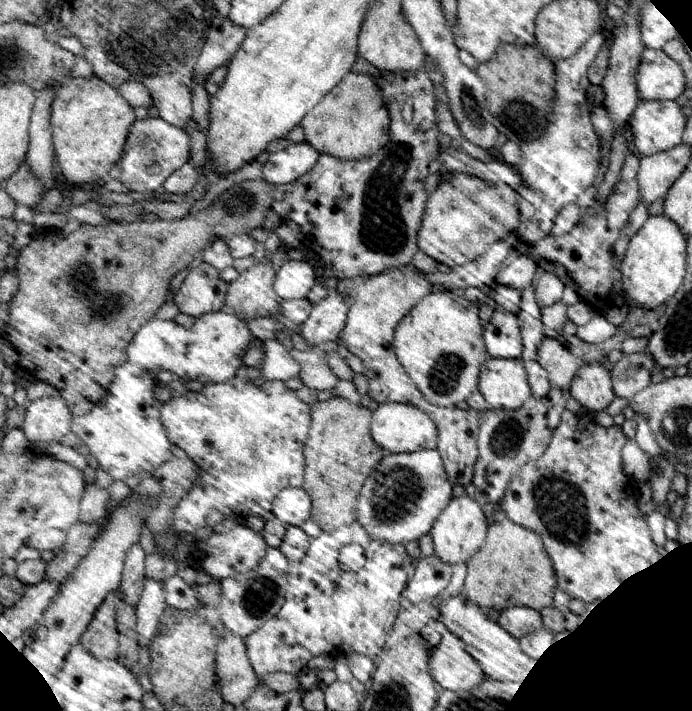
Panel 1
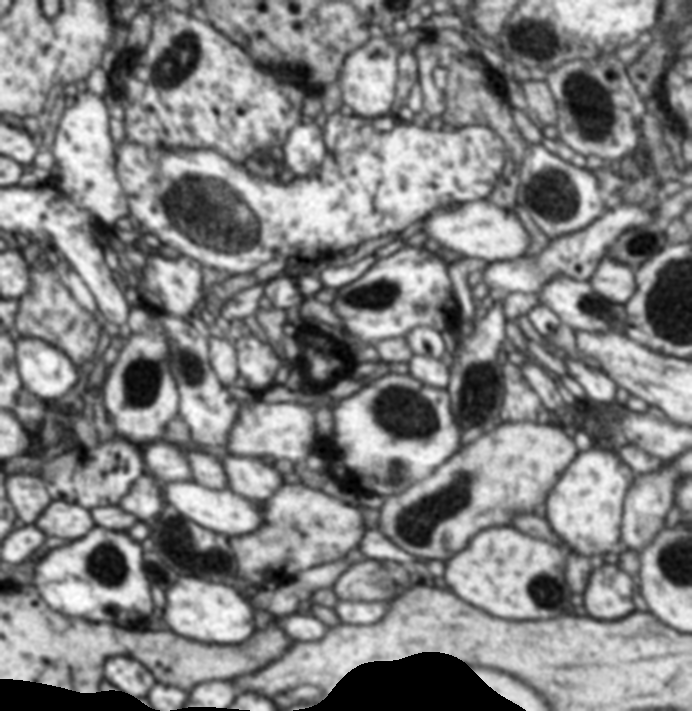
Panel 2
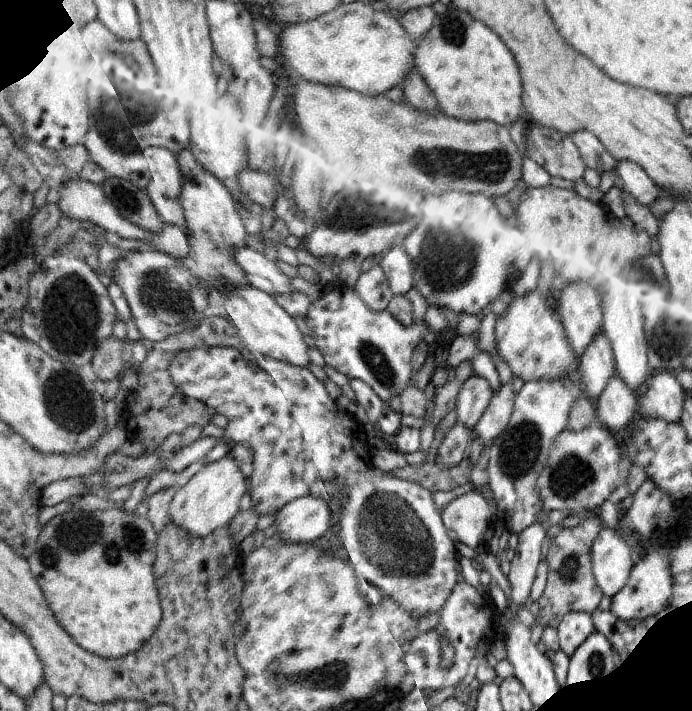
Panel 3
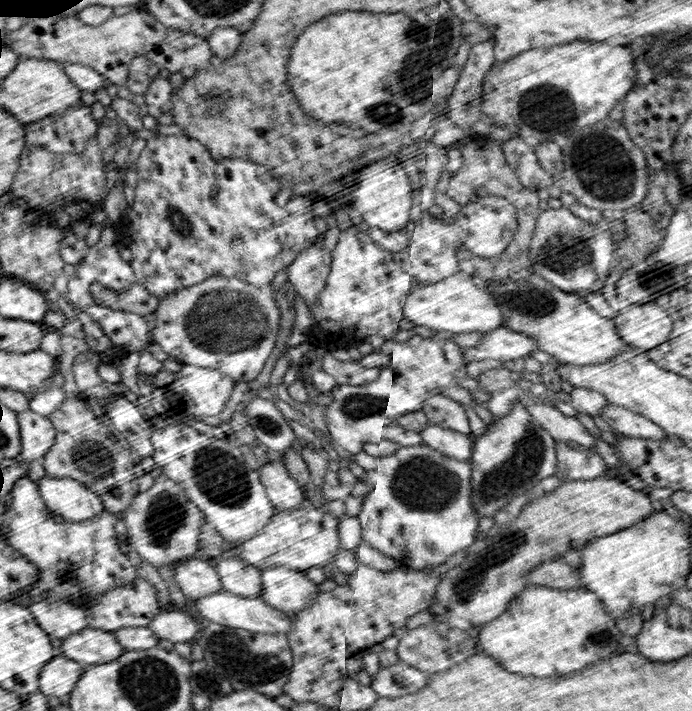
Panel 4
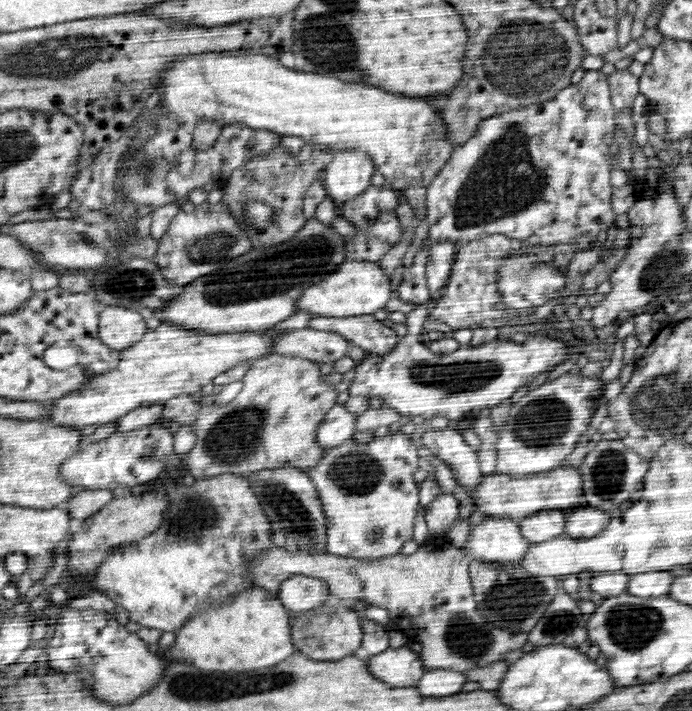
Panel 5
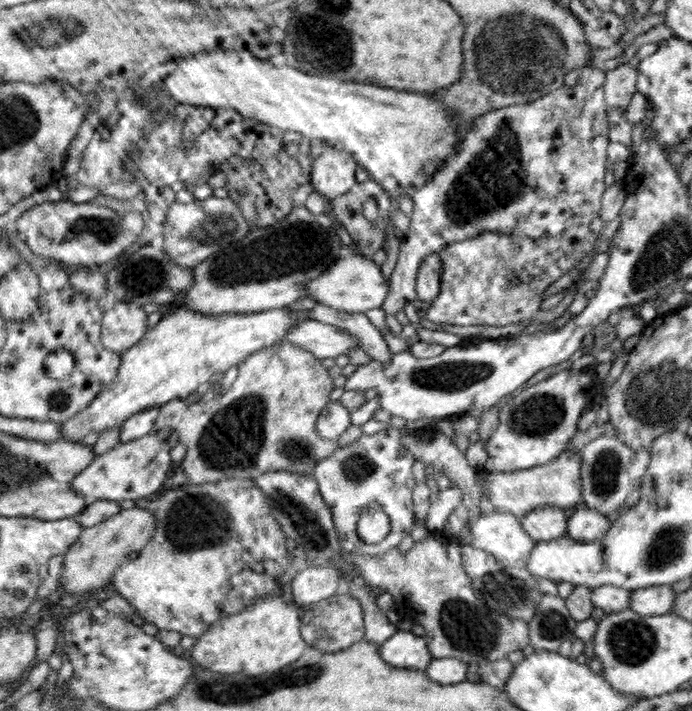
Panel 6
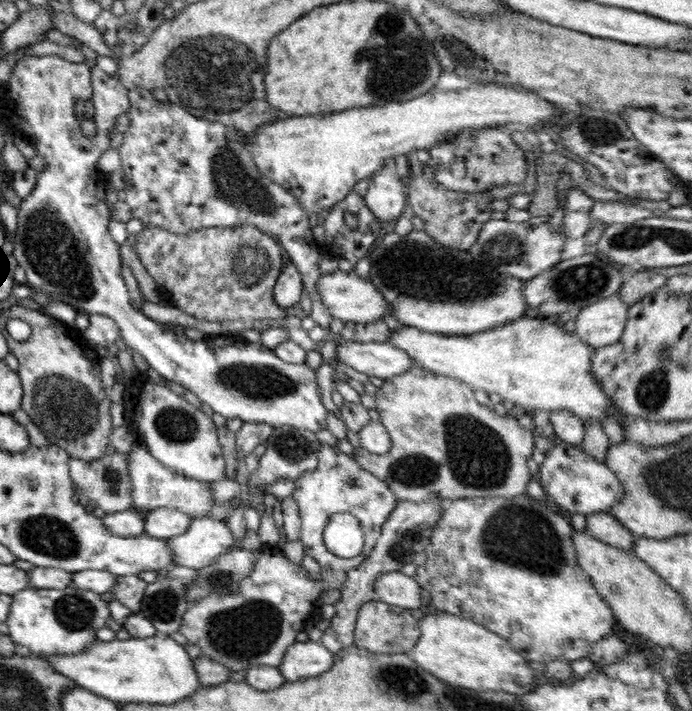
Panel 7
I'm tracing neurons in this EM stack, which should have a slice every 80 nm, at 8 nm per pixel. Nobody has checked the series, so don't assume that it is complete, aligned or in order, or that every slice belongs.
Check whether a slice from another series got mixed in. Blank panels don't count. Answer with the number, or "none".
1

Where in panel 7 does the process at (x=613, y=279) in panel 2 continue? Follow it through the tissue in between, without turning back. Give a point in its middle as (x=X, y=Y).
(x=604, y=323)

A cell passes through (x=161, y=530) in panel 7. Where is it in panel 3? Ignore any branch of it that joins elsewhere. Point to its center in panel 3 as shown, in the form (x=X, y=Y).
(x=596, y=368)

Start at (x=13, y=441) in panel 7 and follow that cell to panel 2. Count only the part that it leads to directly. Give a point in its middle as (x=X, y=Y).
(x=44, y=371)

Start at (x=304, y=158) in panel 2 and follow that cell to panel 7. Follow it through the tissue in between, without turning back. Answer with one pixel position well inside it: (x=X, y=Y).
(x=290, y=285)

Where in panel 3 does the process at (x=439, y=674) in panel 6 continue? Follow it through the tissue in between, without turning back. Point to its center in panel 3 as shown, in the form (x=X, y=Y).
(x=637, y=182)

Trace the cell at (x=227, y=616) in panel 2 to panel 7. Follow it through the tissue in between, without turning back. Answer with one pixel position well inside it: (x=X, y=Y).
(x=153, y=670)

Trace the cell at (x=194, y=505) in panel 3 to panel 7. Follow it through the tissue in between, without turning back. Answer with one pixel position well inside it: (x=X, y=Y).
(x=387, y=197)

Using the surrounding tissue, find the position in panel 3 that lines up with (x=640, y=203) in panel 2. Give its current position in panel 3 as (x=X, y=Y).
(x=91, y=212)

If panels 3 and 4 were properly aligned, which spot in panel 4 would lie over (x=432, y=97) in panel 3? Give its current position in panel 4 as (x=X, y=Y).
(x=563, y=584)

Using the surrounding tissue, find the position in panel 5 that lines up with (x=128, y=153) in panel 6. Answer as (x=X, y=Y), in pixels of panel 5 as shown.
(x=133, y=169)

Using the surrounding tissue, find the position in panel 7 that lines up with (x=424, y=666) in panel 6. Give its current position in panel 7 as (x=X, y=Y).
(x=293, y=675)

